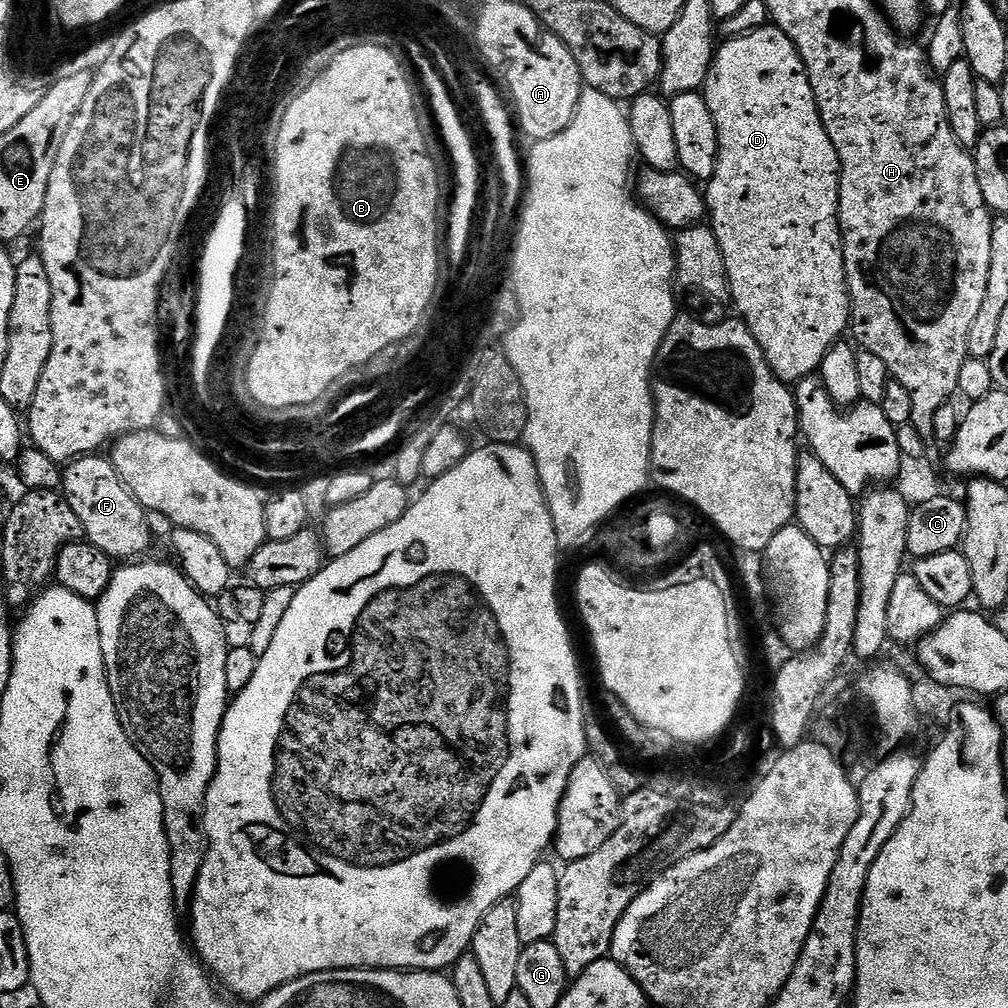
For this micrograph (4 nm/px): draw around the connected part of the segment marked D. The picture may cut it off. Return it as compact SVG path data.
M769 26L747 32L744 36L731 37L719 45L712 57L710 74L706 78L702 95L710 114L714 114L714 126L718 134L718 158L712 179L706 184L706 208L710 213L710 226L722 246L722 258L728 267L728 285L732 300L744 325L759 340L762 354L768 357L770 370L779 380L795 382L817 371L824 355L832 349L833 343L841 339L840 332L850 328L850 301L846 270L842 267L842 245L840 243L840 155L832 148L830 134L824 132L824 123L816 110L816 99L808 87L808 77L802 74L800 56L796 53L790 38L784 36L781 28Z

